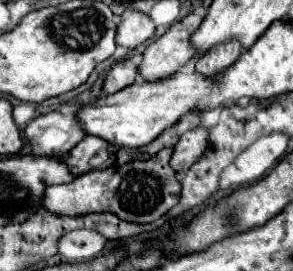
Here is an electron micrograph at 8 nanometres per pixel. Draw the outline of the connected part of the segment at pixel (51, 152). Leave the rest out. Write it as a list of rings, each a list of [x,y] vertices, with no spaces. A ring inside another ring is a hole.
[[[48,112],[38,116],[26,126],[24,134],[32,144],[32,152],[44,156],[66,156],[82,138],[86,138],[86,130],[76,112]]]

